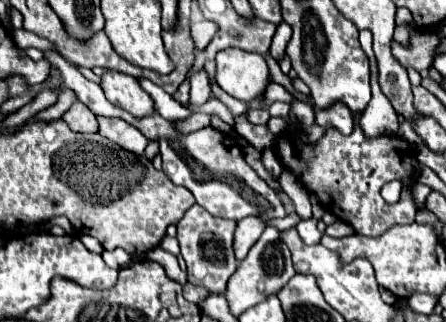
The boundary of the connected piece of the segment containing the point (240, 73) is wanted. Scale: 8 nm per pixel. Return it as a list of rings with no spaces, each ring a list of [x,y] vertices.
[[[222,49],[216,55],[216,83],[234,99],[250,103],[266,91],[270,69],[262,55],[244,49]]]

